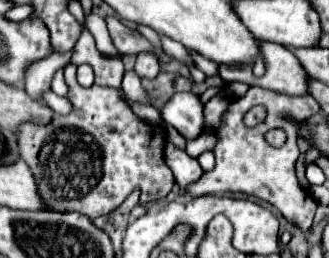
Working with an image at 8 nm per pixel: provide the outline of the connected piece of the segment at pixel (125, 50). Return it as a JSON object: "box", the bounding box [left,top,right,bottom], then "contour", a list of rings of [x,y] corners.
{"box":[106,16,168,60],"contour":[[[106,16],[106,26],[110,32],[110,38],[114,42],[114,46],[122,52],[122,54],[138,54],[142,50],[152,50],[158,54],[160,60],[166,60],[168,54],[156,50],[138,30],[130,30],[128,26],[124,26],[118,18],[114,16]]]}

